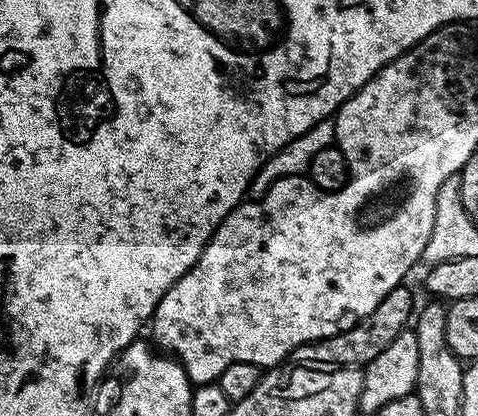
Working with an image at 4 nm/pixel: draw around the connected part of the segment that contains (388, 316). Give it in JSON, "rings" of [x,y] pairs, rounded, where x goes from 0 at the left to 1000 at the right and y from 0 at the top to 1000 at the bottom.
{"rings":[[[839,685],[826,690],[816,704],[808,704],[791,743],[782,743],[782,752],[774,752],[766,764],[751,767],[738,786],[699,800],[699,810],[623,829],[623,839],[611,844],[609,870],[623,882],[678,887],[705,882],[759,887],[768,882],[774,868],[782,868],[782,858],[791,858],[791,849],[799,849],[799,839],[808,839],[808,829],[816,829],[816,820],[824,820],[824,810],[833,810],[833,800],[847,796],[864,764],[862,709],[849,692],[851,688]]]}

